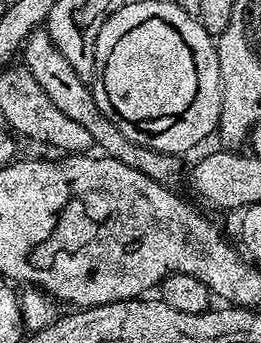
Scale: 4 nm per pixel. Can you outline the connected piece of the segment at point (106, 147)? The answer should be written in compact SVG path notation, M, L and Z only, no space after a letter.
M46 28L34 29L28 35L27 42L23 44L21 50L22 57L22 64L31 72L33 79L41 87L41 91L45 91L45 95L49 95L53 107L57 107L57 111L61 111L61 115L69 115L69 119L73 119L73 123L81 123L81 127L85 127L85 131L89 131L92 146L100 154L116 157L121 163L149 175L149 179L162 185L170 186L175 183L171 181L175 181L179 177L180 158L173 153L141 147L141 143L133 143L133 139L125 139L125 135L121 135L117 123L109 120L101 111L101 107L97 107L92 86L83 81L81 75L77 75L77 71L73 71L73 63L69 63L69 59L65 59L65 55L61 55L57 43L53 43Z

